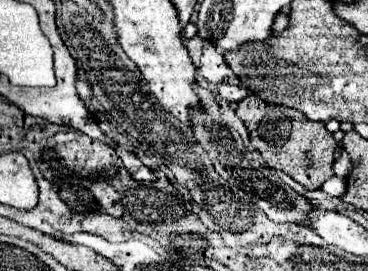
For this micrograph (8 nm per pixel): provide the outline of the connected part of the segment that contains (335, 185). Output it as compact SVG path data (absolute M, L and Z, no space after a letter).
M335 175L335 177L327 179L321 189L323 189L327 195L331 195L331 197L341 197L341 195L345 193L345 179L341 179L341 177Z

